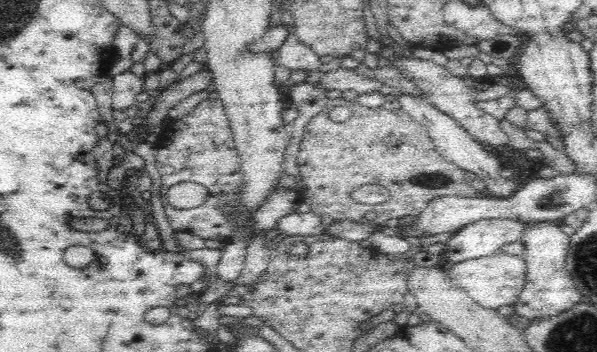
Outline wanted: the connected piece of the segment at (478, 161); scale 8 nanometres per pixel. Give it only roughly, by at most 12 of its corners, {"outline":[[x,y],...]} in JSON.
{"outline":[[400,94],[401,110],[428,129],[438,153],[508,198],[515,179],[498,157],[425,97]]}

